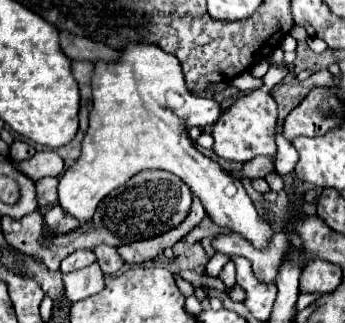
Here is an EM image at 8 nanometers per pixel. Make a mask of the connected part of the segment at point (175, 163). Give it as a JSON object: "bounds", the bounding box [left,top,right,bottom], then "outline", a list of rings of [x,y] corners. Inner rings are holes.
{"bounds":[58,44,274,248],"outline":[[[154,44],[126,46],[126,50],[122,50],[120,60],[112,64],[104,64],[104,62],[94,64],[92,94],[94,94],[94,102],[92,102],[92,114],[90,114],[90,128],[82,142],[82,154],[74,162],[74,166],[66,170],[66,174],[60,178],[60,184],[58,184],[58,204],[60,208],[64,208],[66,214],[74,216],[78,222],[88,222],[92,220],[100,200],[108,196],[120,184],[128,182],[134,174],[138,174],[140,170],[148,170],[148,168],[166,170],[166,172],[176,174],[188,184],[188,188],[202,200],[204,210],[212,216],[212,220],[218,226],[242,234],[256,248],[266,248],[274,232],[266,222],[260,220],[252,200],[244,192],[242,182],[232,178],[214,160],[202,156],[194,148],[192,140],[188,138],[188,132],[186,132],[188,126],[214,124],[222,114],[222,106],[212,98],[204,98],[204,96],[196,96],[188,92],[188,88],[184,86],[182,68],[176,56],[162,52]]]}

